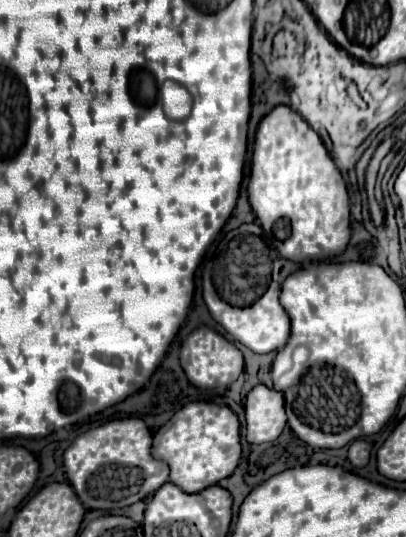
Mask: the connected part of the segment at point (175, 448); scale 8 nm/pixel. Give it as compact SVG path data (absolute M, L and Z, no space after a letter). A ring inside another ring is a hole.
M192 401L154 433L152 457L168 463L170 481L174 485L186 493L198 493L236 469L240 461L240 421L228 405Z

